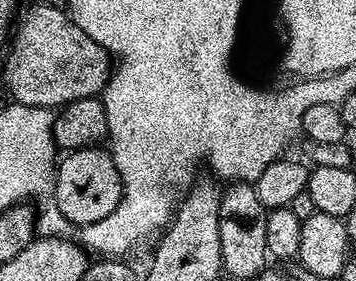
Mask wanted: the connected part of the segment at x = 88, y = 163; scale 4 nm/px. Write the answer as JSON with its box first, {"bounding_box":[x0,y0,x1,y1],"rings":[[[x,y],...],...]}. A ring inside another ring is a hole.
{"bounding_box":[53,147,121,227],"rings":[[[102,147],[81,148],[63,156],[64,160],[53,180],[54,203],[70,225],[85,227],[111,214],[121,200],[121,175],[112,153]]]}

